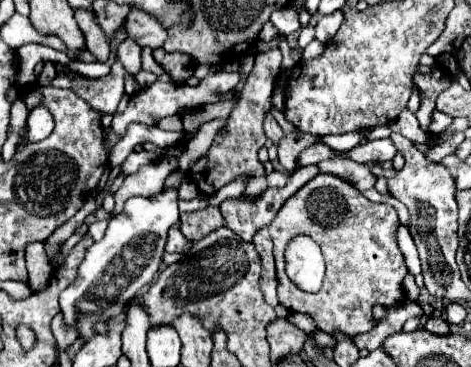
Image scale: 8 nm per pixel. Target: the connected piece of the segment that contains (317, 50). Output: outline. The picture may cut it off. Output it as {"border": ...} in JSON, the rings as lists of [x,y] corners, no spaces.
{"border":[[[311,41],[305,49],[303,49],[303,59],[309,61],[309,59],[315,59],[315,57],[321,57],[325,51],[325,45],[319,43],[319,41]]]}

